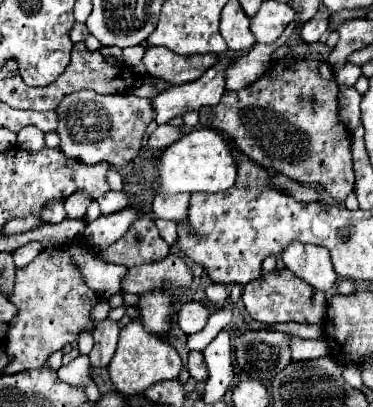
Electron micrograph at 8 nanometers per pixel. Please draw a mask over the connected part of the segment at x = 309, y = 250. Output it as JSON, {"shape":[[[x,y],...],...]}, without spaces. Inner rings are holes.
{"shape":[[[292,242],[282,252],[282,262],[298,278],[306,280],[310,286],[322,292],[328,292],[338,278],[332,268],[332,258],[324,246]]]}

